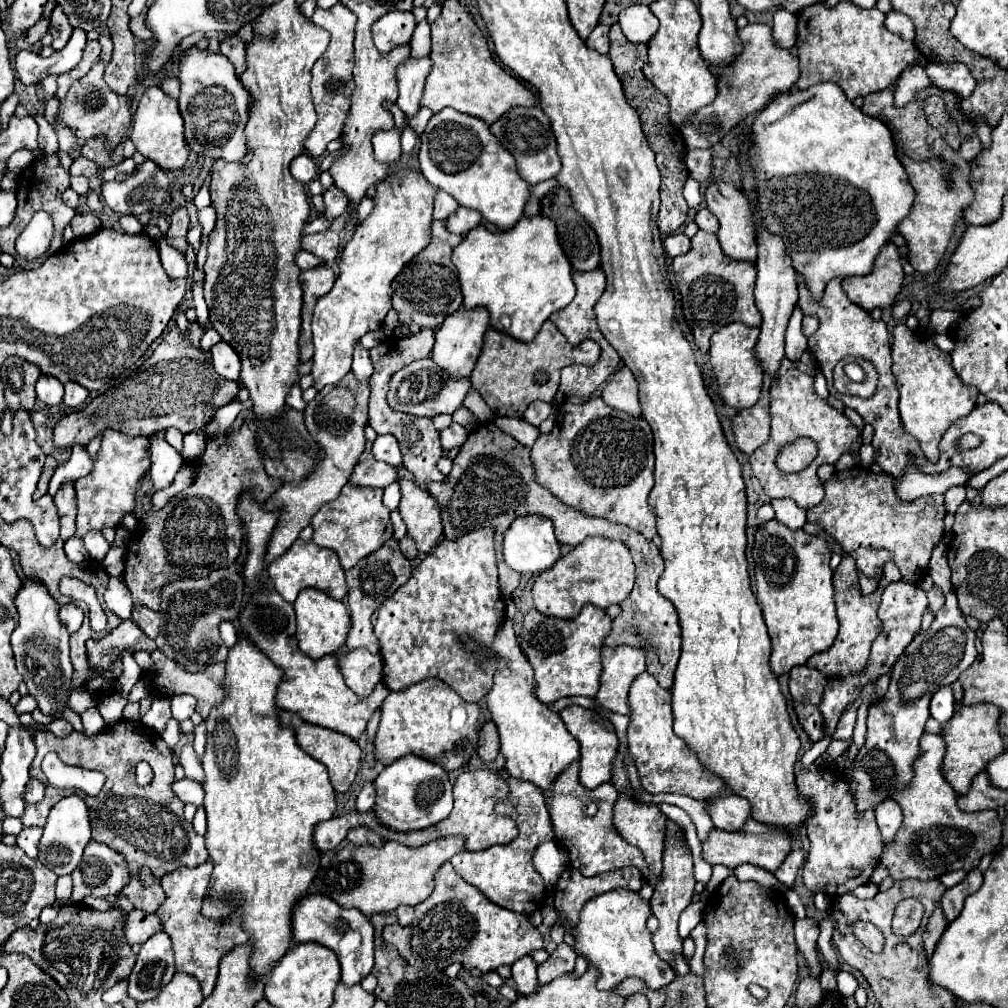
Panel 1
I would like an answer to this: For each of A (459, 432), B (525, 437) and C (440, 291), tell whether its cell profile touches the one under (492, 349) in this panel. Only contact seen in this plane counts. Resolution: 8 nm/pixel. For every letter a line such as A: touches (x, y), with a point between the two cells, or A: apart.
A: apart
B: touches (510, 417)
C: apart

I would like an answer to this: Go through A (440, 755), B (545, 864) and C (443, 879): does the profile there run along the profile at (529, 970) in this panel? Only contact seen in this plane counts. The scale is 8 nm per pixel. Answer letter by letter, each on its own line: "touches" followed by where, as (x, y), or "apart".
A: apart
B: apart
C: touches (520, 958)

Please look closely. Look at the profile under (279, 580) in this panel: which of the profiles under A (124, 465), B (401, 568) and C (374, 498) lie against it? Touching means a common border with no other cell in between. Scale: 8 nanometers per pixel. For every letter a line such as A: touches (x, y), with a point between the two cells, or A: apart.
A: apart
B: touches (345, 582)
C: touches (333, 551)

